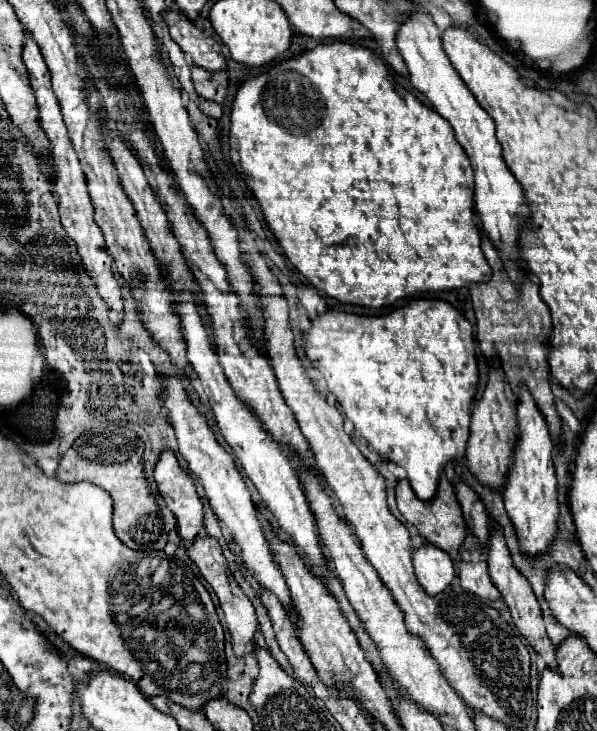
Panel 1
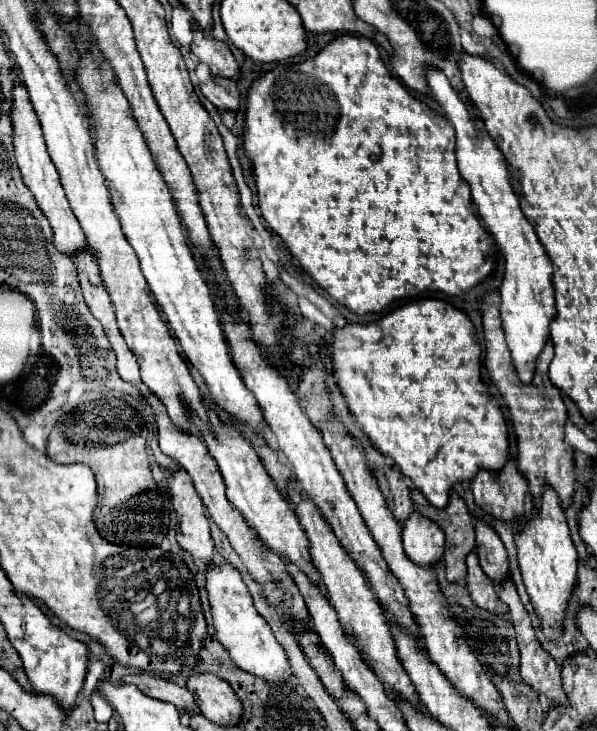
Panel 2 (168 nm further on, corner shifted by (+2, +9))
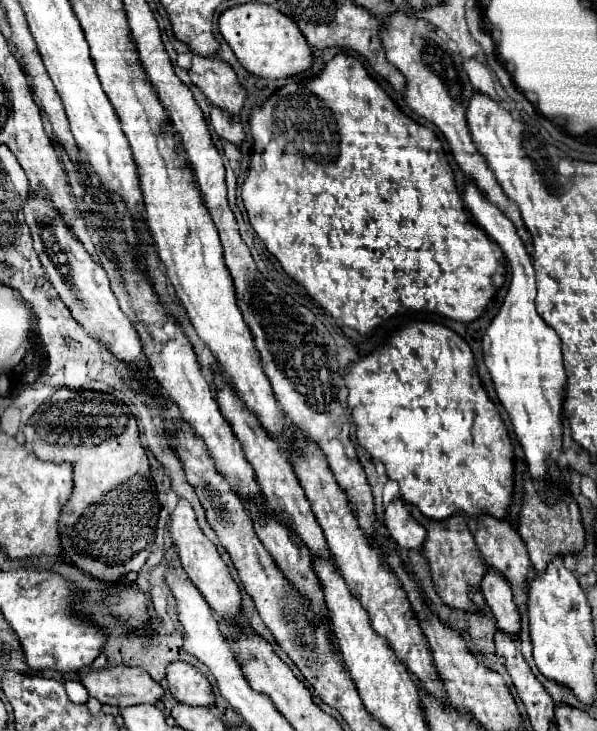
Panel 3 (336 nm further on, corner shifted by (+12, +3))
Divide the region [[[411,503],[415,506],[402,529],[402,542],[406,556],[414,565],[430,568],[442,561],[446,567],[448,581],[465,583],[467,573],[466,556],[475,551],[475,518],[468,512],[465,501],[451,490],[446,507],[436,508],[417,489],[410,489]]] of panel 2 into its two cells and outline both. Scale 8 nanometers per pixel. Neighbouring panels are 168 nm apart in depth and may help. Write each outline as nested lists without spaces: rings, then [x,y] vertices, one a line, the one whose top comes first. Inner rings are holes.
[[[410,489],[411,503],[415,506],[415,511],[423,514],[431,522],[438,524],[447,539],[446,552],[442,562],[446,567],[446,577],[448,581],[465,583],[467,573],[466,556],[470,551],[475,551],[475,518],[468,512],[465,501],[458,493],[451,490],[449,492],[449,500],[446,507],[436,508],[428,502],[428,499],[420,493],[417,489]]]
[[[413,511],[401,529],[404,552],[414,565],[434,568],[437,562],[442,561],[447,539],[438,524]]]

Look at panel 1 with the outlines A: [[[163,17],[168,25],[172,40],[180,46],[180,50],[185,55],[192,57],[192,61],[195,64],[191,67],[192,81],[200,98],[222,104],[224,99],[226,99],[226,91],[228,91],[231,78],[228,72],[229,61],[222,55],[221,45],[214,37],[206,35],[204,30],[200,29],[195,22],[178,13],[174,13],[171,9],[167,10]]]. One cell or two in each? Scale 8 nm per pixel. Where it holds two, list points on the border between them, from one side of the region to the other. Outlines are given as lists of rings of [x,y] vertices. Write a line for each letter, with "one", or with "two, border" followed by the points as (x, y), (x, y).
A: two, border (194, 65), (212, 72), (227, 70)

